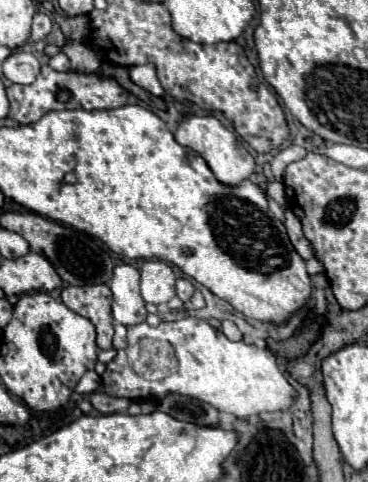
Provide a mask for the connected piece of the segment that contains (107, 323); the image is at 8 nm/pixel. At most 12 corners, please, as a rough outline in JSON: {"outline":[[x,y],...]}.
{"outline":[[107,285],[63,287],[63,303],[93,321],[97,345],[111,349]]}

